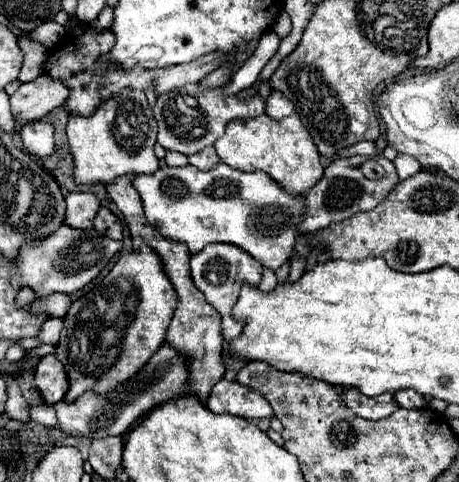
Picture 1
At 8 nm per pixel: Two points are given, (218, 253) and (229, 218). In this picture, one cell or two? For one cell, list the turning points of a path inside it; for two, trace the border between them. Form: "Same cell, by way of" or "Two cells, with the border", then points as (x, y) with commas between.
Two cells, with the border (192, 255), (198, 254), (208, 245), (227, 243), (237, 246), (237, 248), (250, 254), (257, 262), (260, 262), (261, 266), (264, 266), (264, 269)

